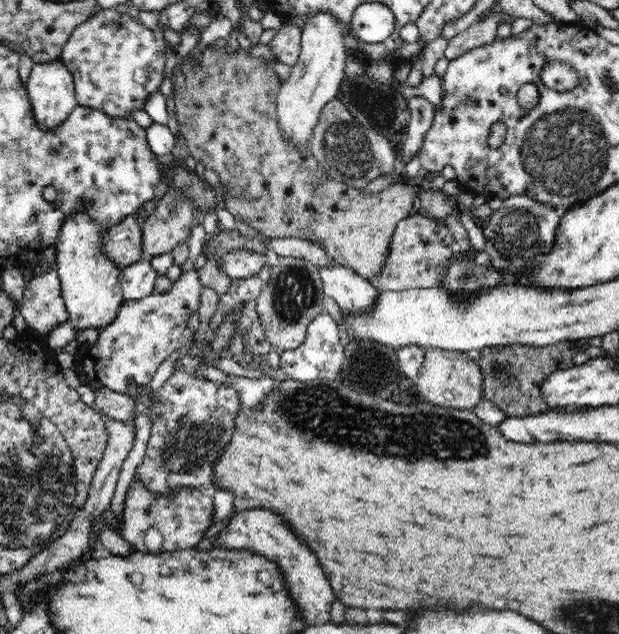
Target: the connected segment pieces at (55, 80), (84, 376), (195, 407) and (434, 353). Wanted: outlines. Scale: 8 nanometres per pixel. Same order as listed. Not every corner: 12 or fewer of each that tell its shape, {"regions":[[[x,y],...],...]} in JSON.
{"regions":[[[59,59],[35,63],[25,87],[36,124],[60,126],[78,105]],[[198,270],[125,300],[73,356],[81,384],[149,385],[190,342]],[[183,366],[157,392],[134,479],[212,486],[241,400]],[[425,350],[414,380],[423,400],[470,409],[483,398],[476,361]]]}

